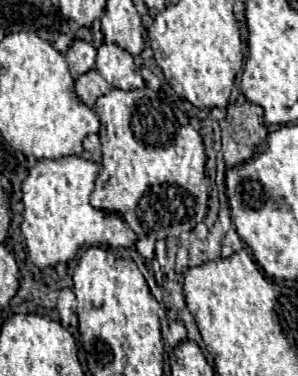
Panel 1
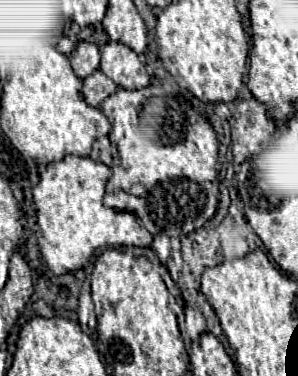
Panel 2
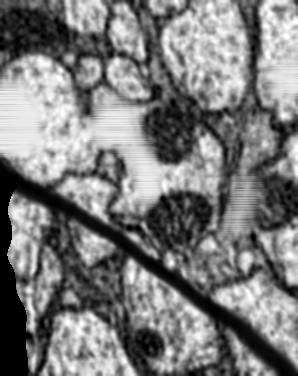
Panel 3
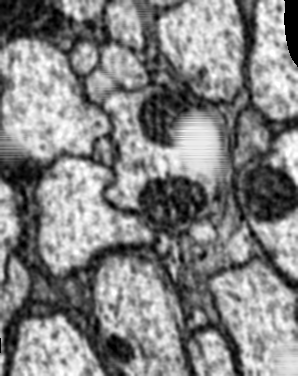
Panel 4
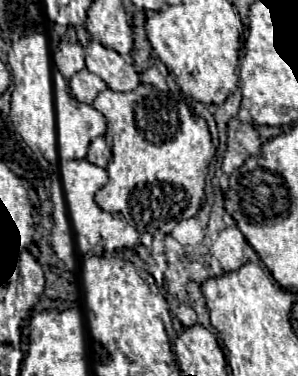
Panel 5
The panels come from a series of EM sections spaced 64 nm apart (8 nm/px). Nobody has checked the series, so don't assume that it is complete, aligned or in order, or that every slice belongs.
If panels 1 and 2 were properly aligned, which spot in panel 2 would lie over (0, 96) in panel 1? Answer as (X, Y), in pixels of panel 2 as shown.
(7, 102)

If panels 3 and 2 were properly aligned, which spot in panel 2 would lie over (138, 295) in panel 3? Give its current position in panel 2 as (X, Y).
(109, 304)

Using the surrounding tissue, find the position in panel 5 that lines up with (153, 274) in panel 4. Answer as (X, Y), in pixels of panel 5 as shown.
(135, 277)

